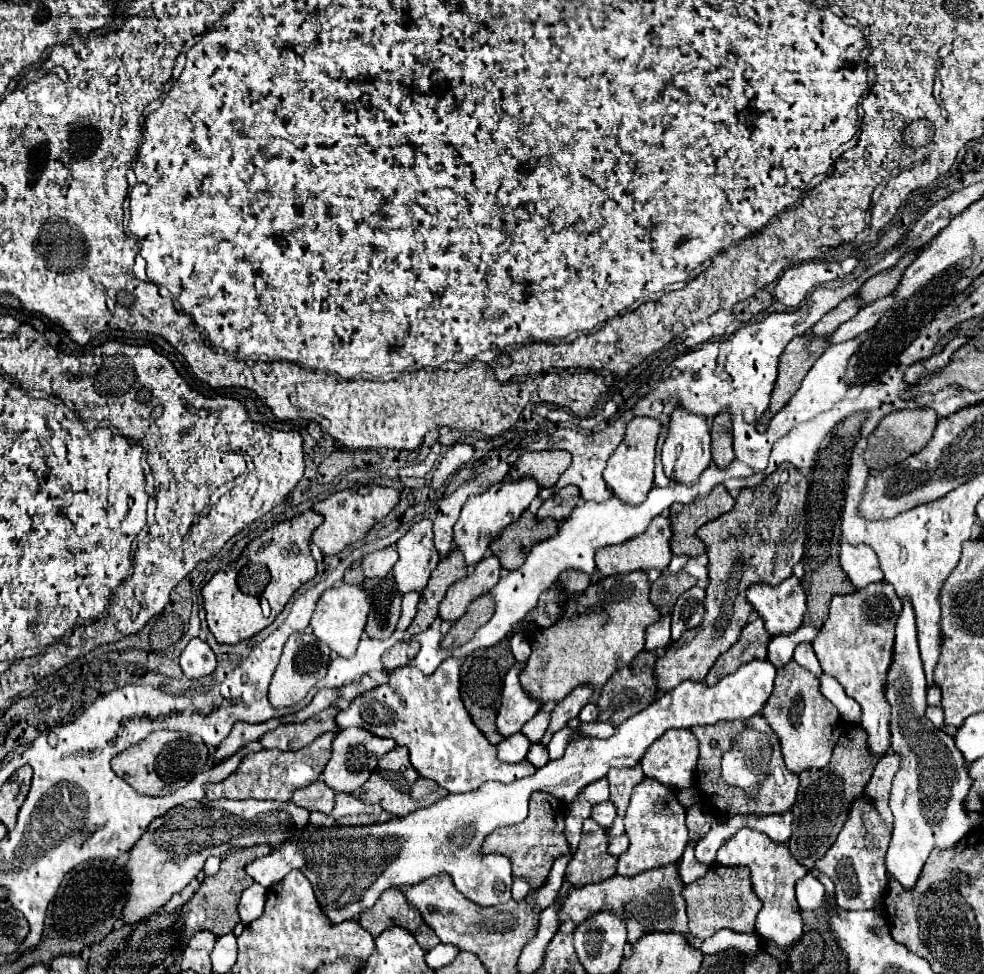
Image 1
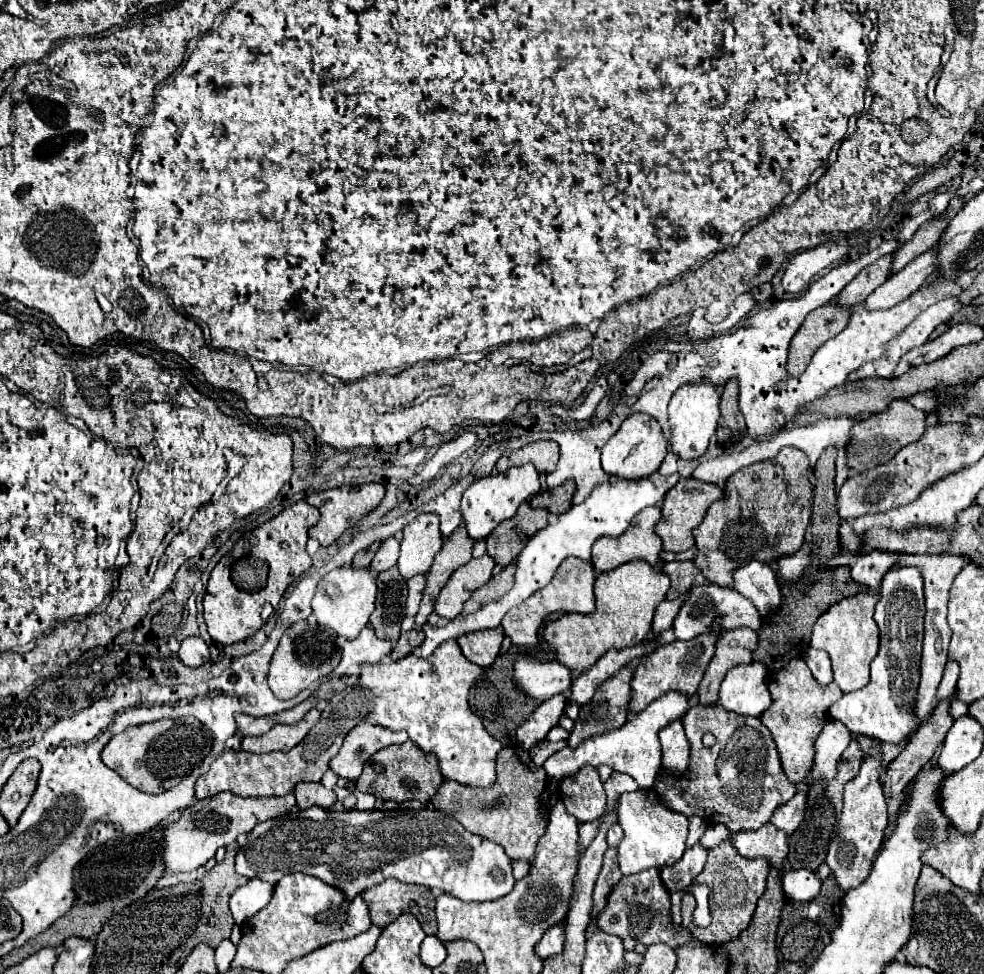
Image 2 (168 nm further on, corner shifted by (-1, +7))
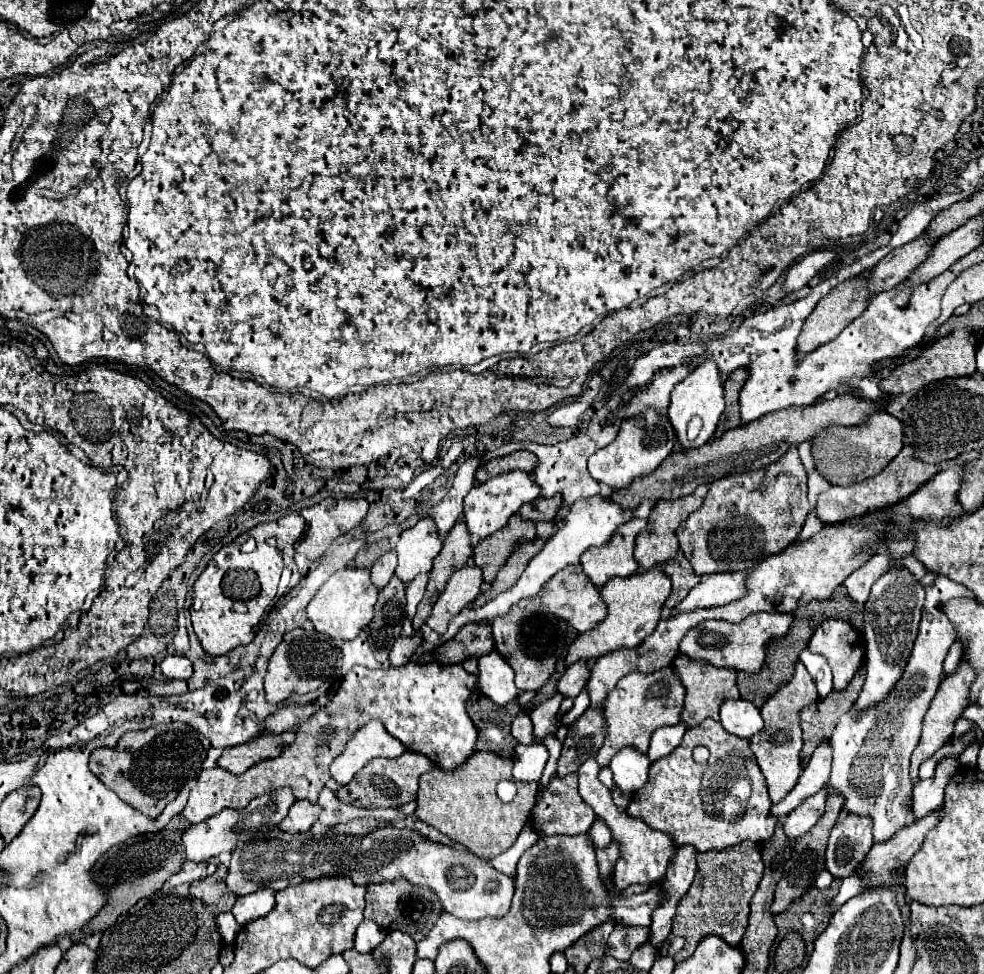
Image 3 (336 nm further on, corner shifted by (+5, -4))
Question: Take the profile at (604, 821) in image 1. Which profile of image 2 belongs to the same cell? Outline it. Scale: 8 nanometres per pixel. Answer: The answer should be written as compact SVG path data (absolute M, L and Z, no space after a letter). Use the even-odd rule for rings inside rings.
M584 767L576 777L568 777L568 781L560 785L560 797L568 813L572 813L580 823L596 821L606 811L604 783L592 767Z

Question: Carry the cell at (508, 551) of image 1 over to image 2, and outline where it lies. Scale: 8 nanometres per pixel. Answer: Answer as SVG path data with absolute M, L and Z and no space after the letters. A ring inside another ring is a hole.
M528 503L520 505L516 511L516 517L510 517L508 521L502 521L496 531L492 531L486 537L488 543L488 555L502 567L512 563L524 545L548 525L548 511L534 509Z

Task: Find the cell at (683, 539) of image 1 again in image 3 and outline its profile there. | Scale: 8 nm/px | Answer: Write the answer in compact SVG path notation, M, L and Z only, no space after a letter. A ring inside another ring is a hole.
M682 496L682 500L660 500L656 502L650 518L648 518L648 526L636 536L636 546L634 546L634 558L640 564L640 570L646 572L652 566L660 564L660 562L668 562L678 554L678 538L676 538L676 528L694 512L702 506L700 498L694 496Z

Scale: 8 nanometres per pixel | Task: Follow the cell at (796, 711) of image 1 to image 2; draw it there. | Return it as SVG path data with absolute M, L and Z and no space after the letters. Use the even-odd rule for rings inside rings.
M794 657L784 665L784 669L770 677L770 695L772 705L760 715L760 719L772 731L784 773L792 783L800 783L810 773L814 763L814 743L830 719L828 709L842 697L842 691L836 683L820 685L812 677L806 661L802 657Z

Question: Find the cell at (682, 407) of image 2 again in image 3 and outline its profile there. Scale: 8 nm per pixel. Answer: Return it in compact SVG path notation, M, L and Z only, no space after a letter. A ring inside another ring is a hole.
M704 360L698 368L694 368L694 372L690 372L682 382L678 382L672 390L672 400L670 400L670 408L668 408L668 418L676 430L676 436L682 444L684 450L692 450L692 448L700 448L702 444L708 442L708 438L714 434L716 426L718 426L718 420L722 416L722 410L724 410L724 378L716 366L714 360ZM698 414L702 420L704 420L704 426L698 434L696 440L688 440L686 438L686 424L688 420Z

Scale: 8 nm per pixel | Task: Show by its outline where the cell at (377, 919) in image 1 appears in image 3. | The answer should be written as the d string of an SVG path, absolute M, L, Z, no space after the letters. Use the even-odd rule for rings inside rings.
M398 878L394 882L382 882L382 884L368 884L366 886L366 910L364 910L364 918L374 920L376 924L380 924L384 930L392 932L392 930L400 930L406 932L408 936L414 938L414 942L420 942L428 936L428 932L432 930L432 926L436 924L436 920L442 914L442 902L438 900L438 896L432 892L430 896L430 888L424 886L414 886L404 878Z

